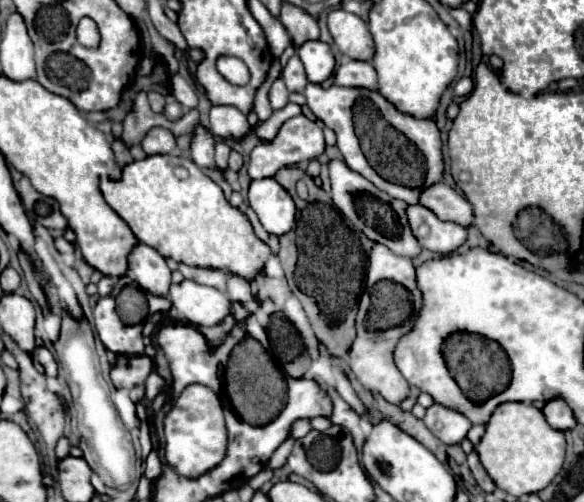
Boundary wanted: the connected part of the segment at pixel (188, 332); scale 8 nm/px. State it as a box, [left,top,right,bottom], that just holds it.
[157,316,269,396]

